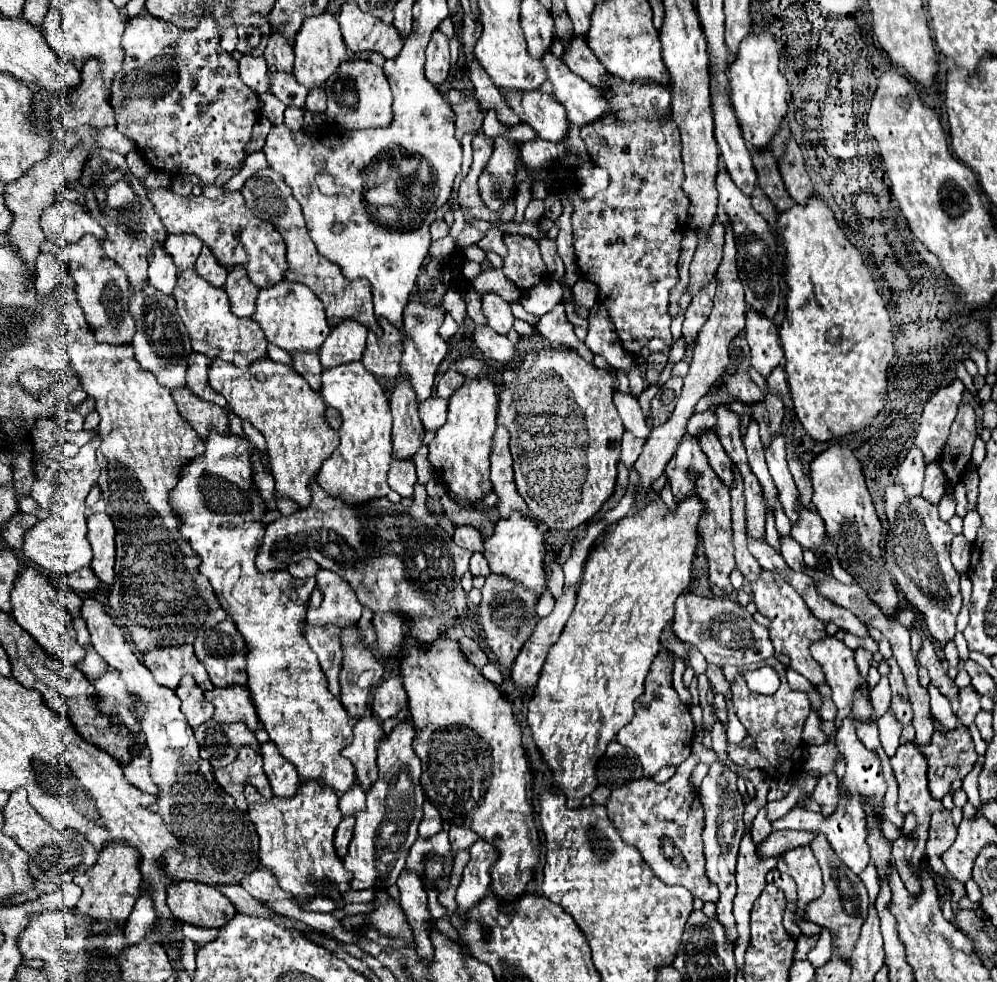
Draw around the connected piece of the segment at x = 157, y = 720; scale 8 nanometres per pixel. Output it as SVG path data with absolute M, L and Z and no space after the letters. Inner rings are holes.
M85 599L81 617L87 621L95 651L109 663L111 669L121 673L121 679L127 685L127 693L137 697L129 709L137 713L137 707L143 707L139 723L141 731L145 733L145 745L151 751L149 771L161 789L159 799L151 809L163 817L171 833L179 835L179 841L185 849L185 853L165 853L163 861L167 873L177 875L179 879L201 881L207 885L239 883L245 875L259 867L257 833L249 817L235 807L231 795L227 795L217 785L209 763L203 763L199 757L199 745L193 729L183 719L179 697L155 683L151 671L141 663L137 653L133 653L131 643L125 639L125 629L115 625L115 621L105 613L105 607L97 599Z

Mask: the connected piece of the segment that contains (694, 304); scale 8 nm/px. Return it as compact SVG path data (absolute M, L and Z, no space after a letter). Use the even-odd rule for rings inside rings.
M711 281L697 297L693 297L689 309L685 311L683 339L687 349L693 349L697 343L697 335L713 309L713 295L715 295L715 281Z

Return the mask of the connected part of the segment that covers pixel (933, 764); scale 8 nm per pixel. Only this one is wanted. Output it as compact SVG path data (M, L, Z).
M957 727L957 729L949 731L949 733L935 731L927 745L919 745L919 751L927 759L927 779L929 779L931 797L939 799L939 801L951 791L951 783L955 779L963 779L977 761L977 753L975 753L971 733L965 727Z

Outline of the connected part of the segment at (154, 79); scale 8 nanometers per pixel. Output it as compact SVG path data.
M155 17L129 19L123 35L125 63L111 87L111 105L117 117L117 129L133 139L145 161L165 173L197 175L203 185L213 185L227 169L241 169L245 163L245 145L251 139L251 129L259 117L259 99L241 77L237 61L219 47L217 31L185 33L175 31L171 23Z

